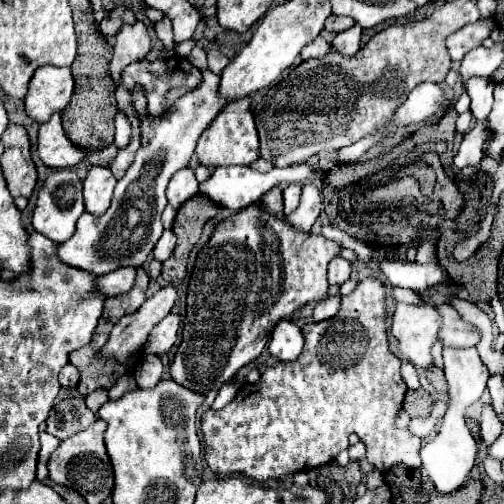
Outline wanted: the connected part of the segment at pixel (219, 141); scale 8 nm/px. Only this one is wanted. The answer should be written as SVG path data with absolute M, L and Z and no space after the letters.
M250 98L236 100L212 120L212 124L202 132L198 140L196 156L198 162L210 170L218 166L250 166L254 160L260 158L260 140L250 110Z

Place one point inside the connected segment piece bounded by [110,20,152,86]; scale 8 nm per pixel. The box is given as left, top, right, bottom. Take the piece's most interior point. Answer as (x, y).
(133, 42)

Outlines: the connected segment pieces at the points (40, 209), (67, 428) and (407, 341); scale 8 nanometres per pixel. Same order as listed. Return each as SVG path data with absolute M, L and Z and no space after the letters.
M70 168L58 170L46 178L42 190L38 192L32 226L34 226L34 230L44 234L46 238L60 244L60 242L72 238L72 234L76 232L76 220L84 212L86 212L86 208L84 208L84 198L82 198L82 180Z
M66 398L52 408L46 424L52 436L66 440L76 432L86 430L96 420L98 416L92 410L88 410L82 398Z
M398 302L392 314L392 336L396 338L398 356L418 368L432 366L430 346L440 328L440 316L434 306L412 306Z

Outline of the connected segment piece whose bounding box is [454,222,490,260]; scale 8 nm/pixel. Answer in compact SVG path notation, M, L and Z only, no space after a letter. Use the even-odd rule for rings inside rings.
M478 222L478 228L480 230L476 234L466 236L464 240L460 240L456 244L456 248L454 248L454 258L456 260L466 260L482 242L488 240L488 236L490 236L490 222ZM480 226L484 226L484 228L480 228Z

